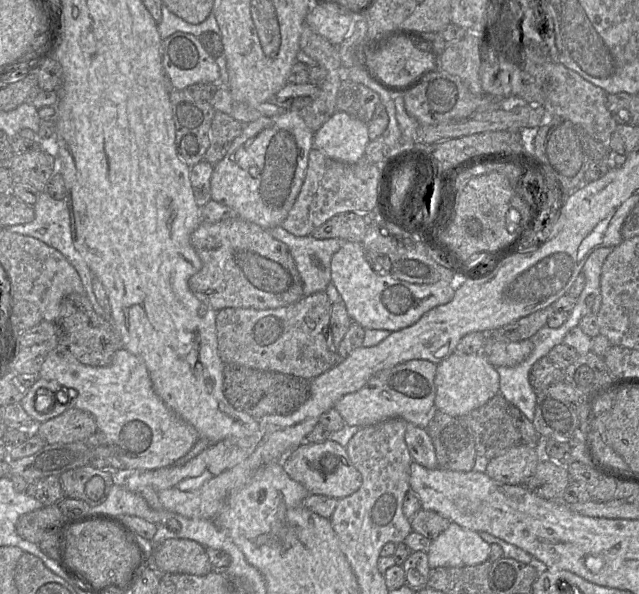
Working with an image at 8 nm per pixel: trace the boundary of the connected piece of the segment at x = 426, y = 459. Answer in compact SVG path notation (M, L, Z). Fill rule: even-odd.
M408 423L405 443L413 461L428 469L438 467L435 448L425 428L414 423Z

